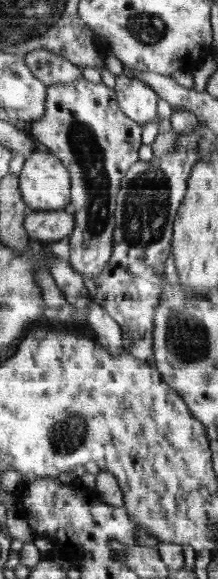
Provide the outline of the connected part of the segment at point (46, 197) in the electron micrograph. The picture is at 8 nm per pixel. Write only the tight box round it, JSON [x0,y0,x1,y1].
[20,150,72,212]

